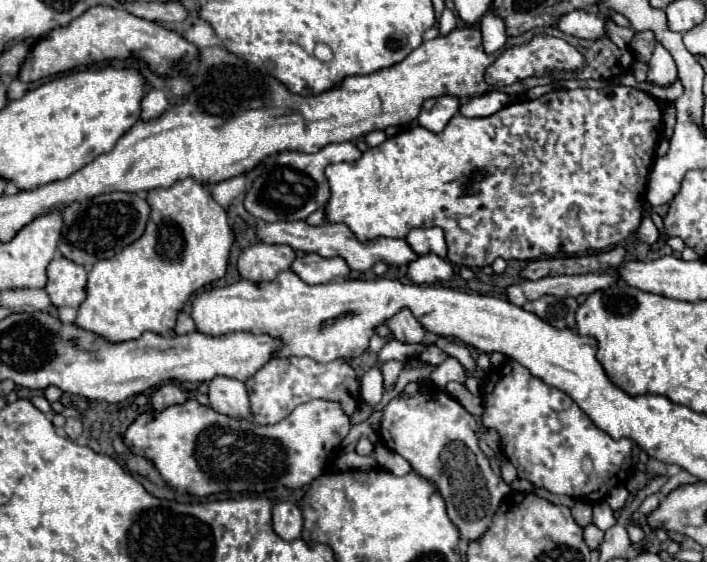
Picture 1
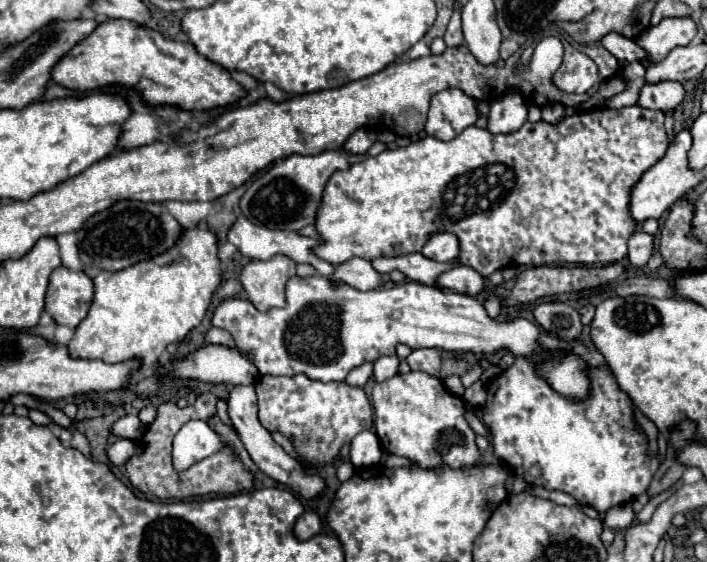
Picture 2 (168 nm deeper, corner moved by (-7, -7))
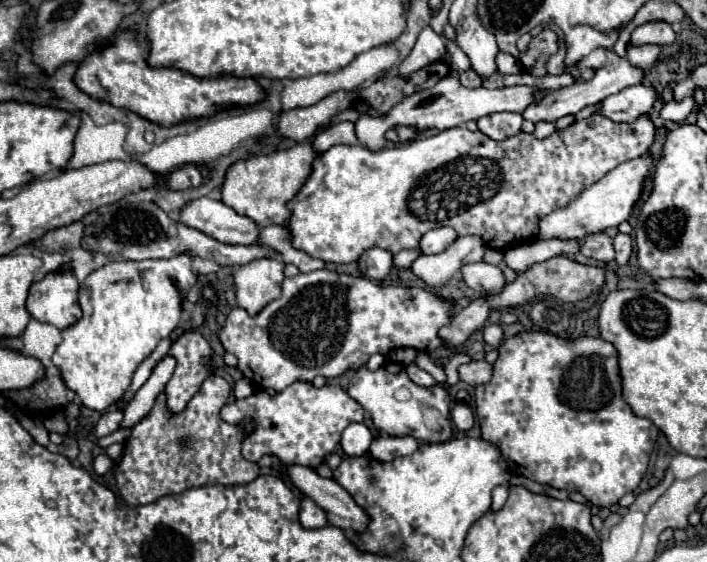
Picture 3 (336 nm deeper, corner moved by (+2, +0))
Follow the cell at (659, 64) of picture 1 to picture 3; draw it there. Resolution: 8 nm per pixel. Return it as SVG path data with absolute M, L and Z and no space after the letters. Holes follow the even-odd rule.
M634 85L600 101L598 113L608 117L610 121L628 123L628 121L636 121L636 117L648 115L654 101L656 101L656 93L652 87Z

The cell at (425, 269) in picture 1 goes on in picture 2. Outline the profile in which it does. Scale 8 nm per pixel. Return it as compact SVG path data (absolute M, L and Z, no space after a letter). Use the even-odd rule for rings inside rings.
M455 266L441 276L437 276L437 286L445 290L455 290L461 294L477 296L485 288L485 278L469 266Z

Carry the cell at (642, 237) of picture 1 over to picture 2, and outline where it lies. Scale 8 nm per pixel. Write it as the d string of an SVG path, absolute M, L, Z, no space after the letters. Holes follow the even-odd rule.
M643 230L635 232L629 240L629 262L633 266L645 266L653 254L653 246L655 246L655 238L651 234Z

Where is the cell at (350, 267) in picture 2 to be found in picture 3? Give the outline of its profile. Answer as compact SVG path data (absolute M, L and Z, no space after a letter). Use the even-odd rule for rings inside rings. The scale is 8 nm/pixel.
M374 247L374 249L368 249L368 251L360 257L358 267L360 267L360 271L362 271L364 277L382 281L382 279L392 271L392 267L394 267L392 257L394 257L392 251Z

